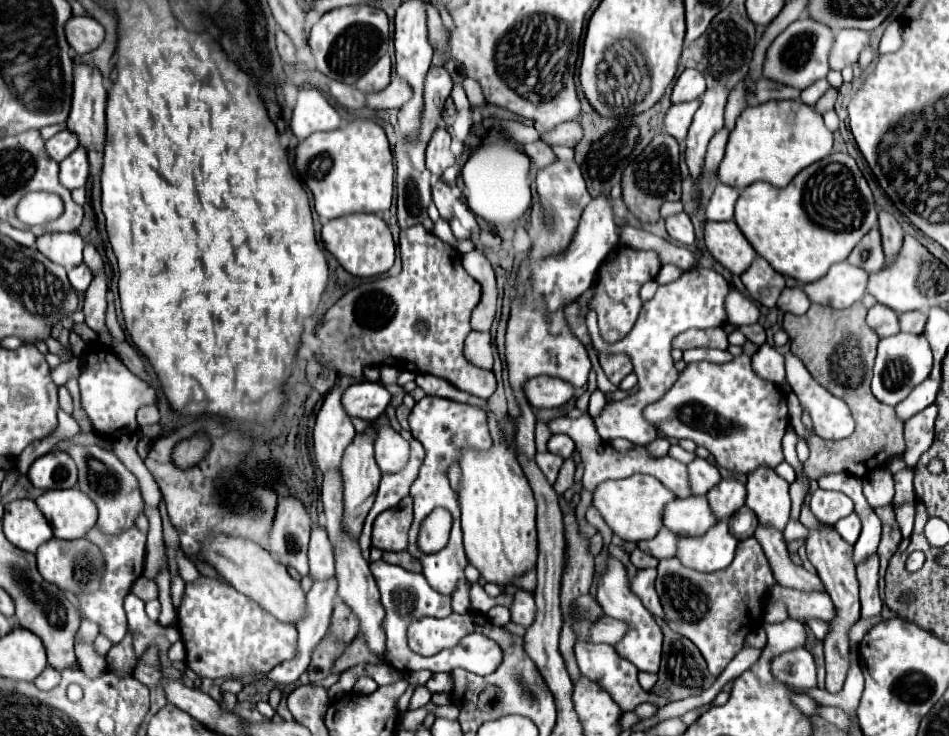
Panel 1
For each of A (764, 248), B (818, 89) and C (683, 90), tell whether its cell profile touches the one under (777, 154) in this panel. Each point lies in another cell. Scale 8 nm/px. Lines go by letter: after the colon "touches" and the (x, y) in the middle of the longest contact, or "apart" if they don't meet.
A: touches (790, 181)
B: touches (805, 103)
C: apart

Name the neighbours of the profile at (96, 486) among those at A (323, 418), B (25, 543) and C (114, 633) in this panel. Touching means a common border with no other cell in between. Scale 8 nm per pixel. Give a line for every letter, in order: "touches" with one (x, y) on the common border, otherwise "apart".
A: apart
B: apart
C: touches (113, 535)

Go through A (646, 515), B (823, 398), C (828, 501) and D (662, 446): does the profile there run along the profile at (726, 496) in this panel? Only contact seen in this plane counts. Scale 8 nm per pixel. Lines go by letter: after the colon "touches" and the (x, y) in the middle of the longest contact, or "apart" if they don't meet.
A: apart
B: apart
C: apart
D: apart

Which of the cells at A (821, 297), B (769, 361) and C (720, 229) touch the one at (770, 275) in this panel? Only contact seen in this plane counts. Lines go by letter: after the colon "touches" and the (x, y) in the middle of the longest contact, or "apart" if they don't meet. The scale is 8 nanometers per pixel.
A: apart
B: apart
C: touches (749, 266)

